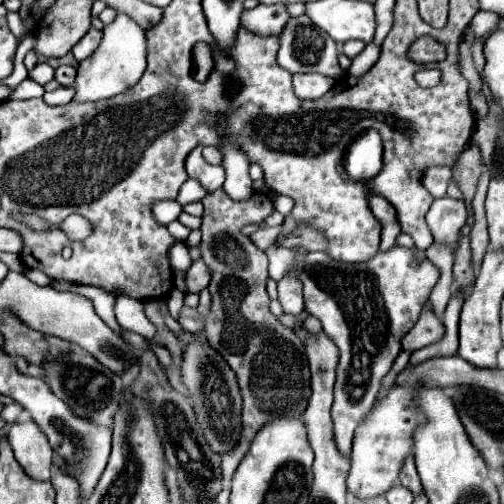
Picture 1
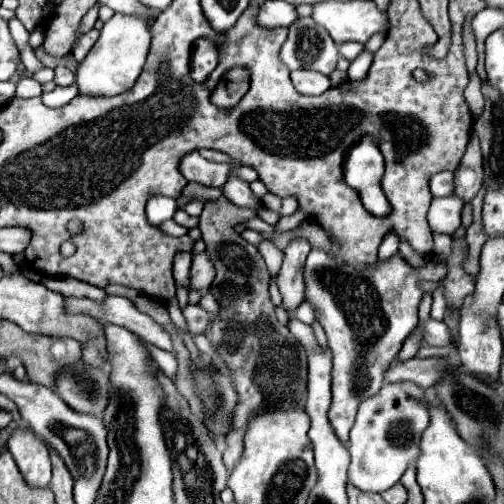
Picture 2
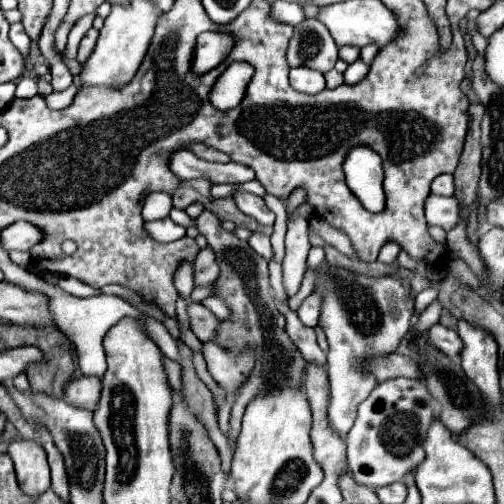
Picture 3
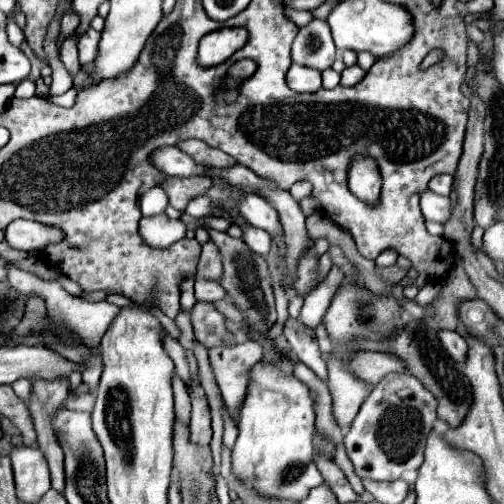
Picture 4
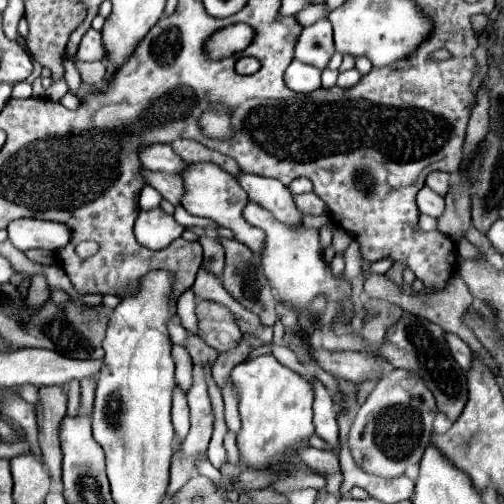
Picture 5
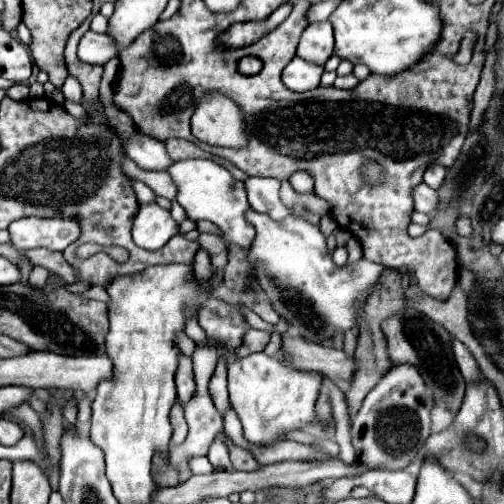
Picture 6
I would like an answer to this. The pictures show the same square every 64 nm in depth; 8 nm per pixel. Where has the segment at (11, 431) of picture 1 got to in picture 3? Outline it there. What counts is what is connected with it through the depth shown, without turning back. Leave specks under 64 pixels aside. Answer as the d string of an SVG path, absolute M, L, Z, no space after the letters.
M16 440L10 444L8 454L16 468L16 478L26 496L40 496L50 488L50 468L46 452L38 442Z

